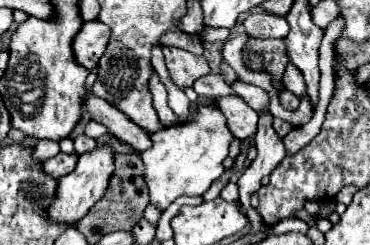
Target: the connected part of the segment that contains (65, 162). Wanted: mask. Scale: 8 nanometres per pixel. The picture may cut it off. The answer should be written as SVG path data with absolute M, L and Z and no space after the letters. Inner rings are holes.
M58 153L56 157L44 161L44 163L42 163L42 169L44 169L48 175L52 175L54 179L58 179L58 177L68 175L68 173L76 167L76 159L78 159L78 155Z

